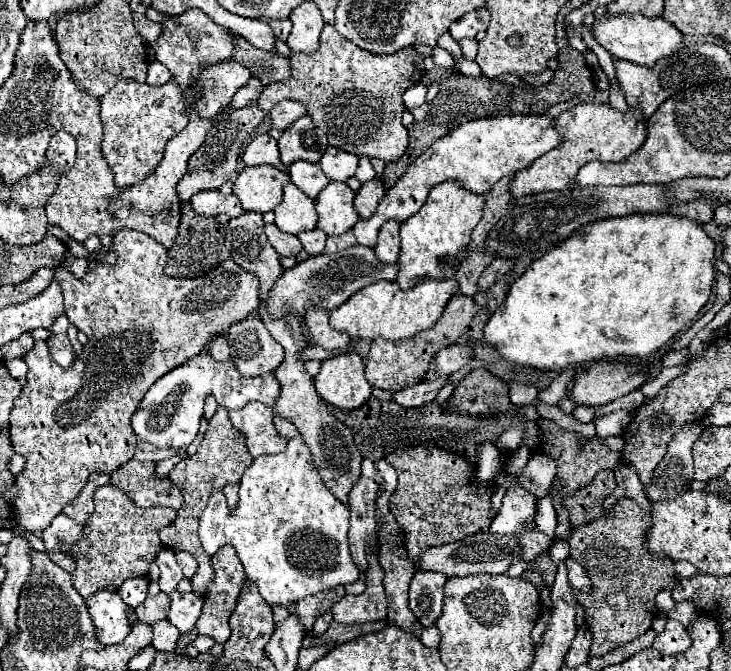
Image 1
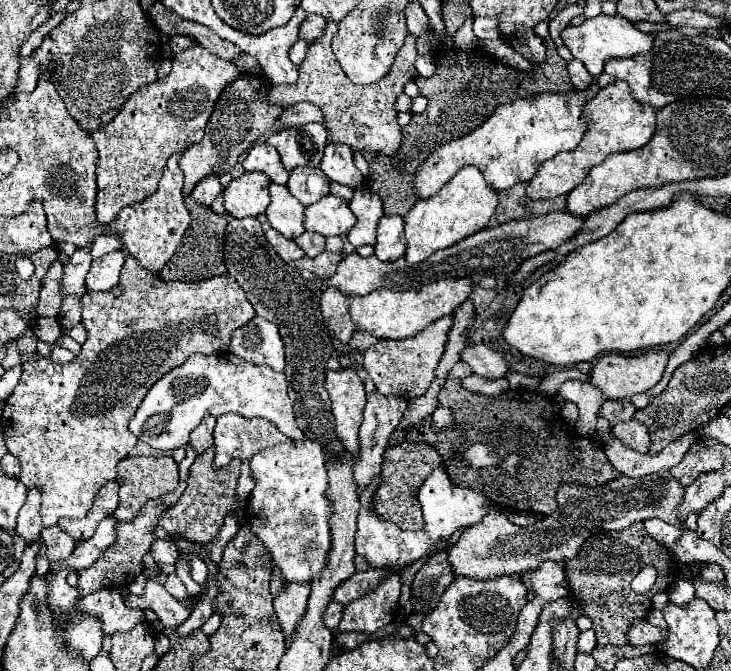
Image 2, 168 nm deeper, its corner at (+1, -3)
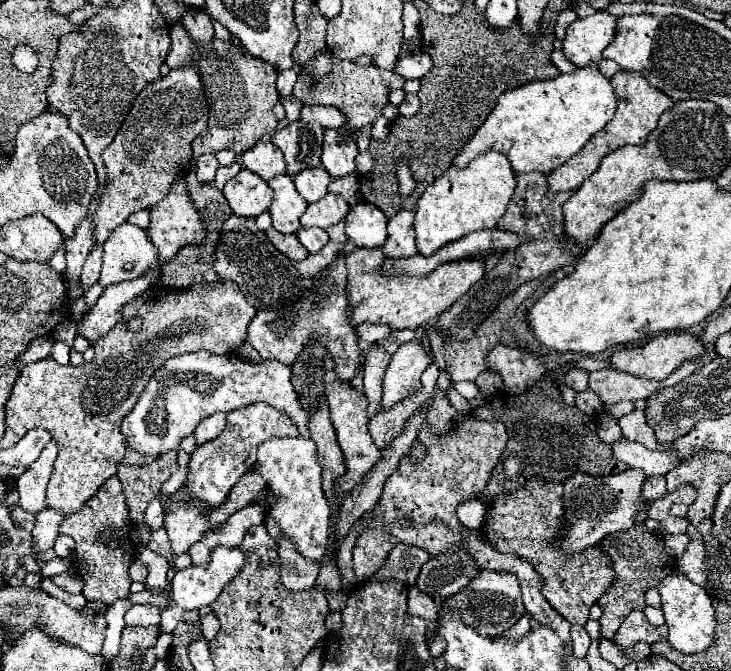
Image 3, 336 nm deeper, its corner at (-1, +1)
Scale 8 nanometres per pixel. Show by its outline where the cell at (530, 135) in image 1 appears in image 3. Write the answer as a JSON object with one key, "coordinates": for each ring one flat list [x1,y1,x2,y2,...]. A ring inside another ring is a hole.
{"coordinates":[[596,66,578,68,572,74,560,74,552,80,536,80,526,86,514,88,502,94,496,108,486,122,476,130,474,138,456,154,452,166,466,168,468,162,488,150,506,154,512,170,550,174,562,166,570,156,582,150,582,146,612,120,616,102,610,78,606,78]]}

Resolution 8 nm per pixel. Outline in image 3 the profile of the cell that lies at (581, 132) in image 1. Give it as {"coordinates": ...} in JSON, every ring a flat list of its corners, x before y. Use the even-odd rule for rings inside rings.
{"coordinates":[[620,70,614,76,616,76,616,98,618,98,618,108,616,108,614,118,600,132,596,132,586,142,586,146,578,154,574,154,574,158,570,158,568,162,564,162,560,168,556,168,554,172,546,176,550,192,566,192,566,190,580,188,582,182,598,170,602,156,606,156,608,152,624,144,644,144,648,134,656,128,660,114,674,104,666,94,662,94,660,90,654,90,642,78,642,74,630,74,630,72]]}

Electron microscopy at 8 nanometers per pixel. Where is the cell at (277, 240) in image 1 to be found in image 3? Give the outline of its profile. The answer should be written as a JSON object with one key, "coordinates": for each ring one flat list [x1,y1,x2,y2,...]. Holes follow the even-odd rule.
{"coordinates":[[274,228,266,230,266,236,270,238,270,242,290,260,304,260,308,256,308,250,300,244,300,240,294,234,280,234]]}

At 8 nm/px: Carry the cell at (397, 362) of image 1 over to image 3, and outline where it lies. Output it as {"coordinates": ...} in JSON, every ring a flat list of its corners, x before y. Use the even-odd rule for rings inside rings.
{"coordinates":[[420,338,402,344,392,354,388,370,382,380,382,386,384,386,382,408,388,410,402,398,408,398,420,392,422,390,420,376,430,364,432,364,430,350,426,350]]}

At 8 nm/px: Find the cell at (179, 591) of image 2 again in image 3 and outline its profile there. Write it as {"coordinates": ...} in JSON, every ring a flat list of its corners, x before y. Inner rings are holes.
{"coordinates":[[216,548,212,552,212,560,206,566,188,566,186,570,178,570,172,584,172,596,174,602,182,610,198,610,202,606,208,606,210,602,216,600,216,596,222,592,222,588,240,572,244,564,244,556,240,554,238,548]]}

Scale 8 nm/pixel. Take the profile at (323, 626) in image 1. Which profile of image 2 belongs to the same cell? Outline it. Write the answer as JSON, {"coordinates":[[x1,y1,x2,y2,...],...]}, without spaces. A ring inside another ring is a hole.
{"coordinates":[[330,602,328,608,326,608,326,614,324,614,324,624,330,630,334,630,340,624,340,620,342,620,342,612,344,612,344,606,340,606,336,602]]}

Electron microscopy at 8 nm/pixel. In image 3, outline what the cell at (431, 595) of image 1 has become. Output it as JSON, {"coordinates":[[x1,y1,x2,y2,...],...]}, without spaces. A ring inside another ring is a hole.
{"coordinates":[[458,550,430,558,420,570,416,588,440,602,438,598,448,598,460,592,474,574,478,574,474,560,466,552]]}

